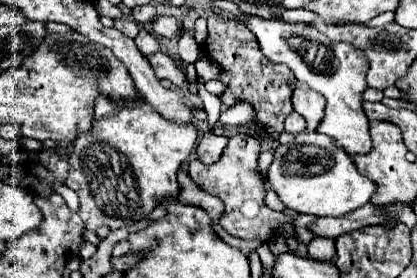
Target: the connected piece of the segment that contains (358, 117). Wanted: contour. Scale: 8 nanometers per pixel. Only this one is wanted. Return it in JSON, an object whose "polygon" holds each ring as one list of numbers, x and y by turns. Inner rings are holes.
{"polygon":[[247,16,243,22,257,36,263,54,271,62,289,66,299,82,305,82,323,94,325,116,317,132,333,138,333,144,341,146,341,150,345,150,349,156,369,154,373,144,369,136,369,120,363,112,369,60,361,54,361,50,349,42,331,42,325,34,307,24,285,24,281,20,267,20,261,16]]}

